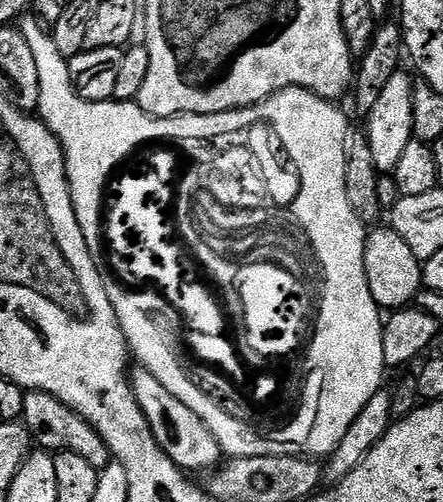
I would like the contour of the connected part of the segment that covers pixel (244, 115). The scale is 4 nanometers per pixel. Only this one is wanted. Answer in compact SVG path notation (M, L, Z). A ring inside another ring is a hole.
M26 16L21 19L20 29L24 40L28 40L28 48L32 48L32 56L36 56L36 72L40 72L40 100L38 101L37 113L40 115L41 121L45 122L47 128L55 134L62 143L62 151L66 157L66 179L70 185L70 195L72 196L72 204L74 205L74 211L76 212L76 220L80 220L80 228L84 232L86 237L86 243L90 249L90 254L94 258L100 253L100 247L97 246L97 212L98 212L98 200L99 191L102 189L102 181L106 176L106 171L110 170L110 165L113 162L118 161L118 158L122 157L122 154L126 153L126 150L130 150L130 147L135 146L135 143L142 142L142 139L157 137L159 135L181 135L185 137L190 135L191 137L201 137L203 135L222 134L223 131L229 132L232 136L236 133L241 126L250 126L251 128L257 127L257 122L268 122L271 126L272 132L278 136L283 137L286 142L286 186L282 186L282 143L278 144L278 161L276 161L276 173L278 174L278 182L272 180L270 188L264 192L264 200L256 206L244 206L242 204L239 207L234 207L232 204L223 205L220 202L210 202L210 198L189 198L182 199L182 202L178 202L178 182L182 182L182 178L186 178L186 174L182 174L182 170L174 170L178 177L176 178L176 186L172 185L172 188L176 190L170 190L169 196L164 198L163 211L165 214L165 222L170 225L170 231L166 234L166 242L168 246L174 248L174 252L166 252L164 254L158 254L158 260L156 260L156 270L160 270L160 266L166 266L166 272L162 276L162 286L166 286L166 294L170 294L170 298L174 298L174 306L182 306L182 310L186 310L186 322L190 322L187 329L190 330L192 337L194 338L194 346L198 346L198 350L202 350L203 363L210 366L214 366L212 384L222 384L224 381L219 373L228 372L228 374L234 375L234 372L250 360L250 316L248 316L248 304L246 304L246 298L244 298L244 282L240 282L240 274L244 270L250 270L250 268L258 268L258 266L264 266L264 268L272 268L274 270L274 252L282 250L284 248L284 258L280 258L278 262L288 262L292 264L292 268L318 268L320 270L320 288L318 286L312 286L304 298L302 298L302 314L300 314L300 320L298 320L298 326L296 330L292 328L290 330L290 340L286 342L286 348L296 348L296 350L302 350L302 354L307 360L307 382L292 382L288 380L288 386L286 388L278 388L278 390L270 390L268 384L232 384L232 386L258 386L258 394L260 394L260 406L256 406L252 412L244 412L244 416L240 416L236 422L234 418L226 418L226 414L222 414L222 410L218 410L218 406L210 406L210 402L206 402L206 398L202 398L201 385L193 382L188 375L185 374L184 366L177 363L170 356L166 346L162 344L162 338L158 337L158 326L152 326L149 319L143 316L140 306L136 306L136 296L130 296L130 291L123 295L121 293L122 285L116 281L105 281L105 291L108 292L108 298L112 302L112 308L116 308L116 316L120 320L122 325L122 331L126 337L126 343L130 345L130 353L135 359L140 361L141 369L152 372L152 376L156 376L156 380L160 380L160 384L164 384L164 388L168 388L168 392L172 392L172 396L176 396L176 400L180 400L184 404L188 404L188 408L192 408L192 412L196 412L196 416L200 416L200 420L204 420L204 424L212 432L212 436L216 436L218 445L222 448L223 455L230 458L255 458L256 456L284 456L285 454L296 454L299 456L305 456L313 458L315 460L325 459L327 456L334 453L338 449L340 440L344 440L344 436L348 432L348 428L352 428L352 424L356 420L356 416L360 416L360 412L364 408L364 404L368 404L368 400L372 400L372 396L375 392L383 389L384 382L382 382L382 373L388 370L386 361L384 360L384 344L382 343L382 327L384 325L383 315L380 313L380 308L376 304L376 300L372 300L372 292L368 288L368 276L364 272L364 244L366 243L366 236L368 233L367 227L363 222L358 219L356 212L352 212L352 204L348 204L348 192L346 191L346 185L344 184L344 172L346 171L346 157L344 156L344 136L348 129L348 123L346 123L346 114L341 110L341 105L335 104L333 101L316 96L310 90L304 90L301 88L291 88L289 90L281 90L279 94L273 94L272 97L266 98L263 102L258 102L255 106L243 108L241 110L229 110L228 112L218 112L216 114L179 114L177 118L154 118L150 114L146 114L142 109L138 107L137 101L132 102L120 102L117 100L111 100L108 102L89 102L84 100L74 90L74 85L70 83L70 64L67 59L60 56L60 52L56 48L53 37L48 33L47 27L43 25L37 17ZM282 240L296 240L296 244L284 244L284 246L278 246L276 244L282 244ZM298 248L306 248L306 258L298 256ZM288 256L296 256L300 262L294 264L294 258L288 258Z

